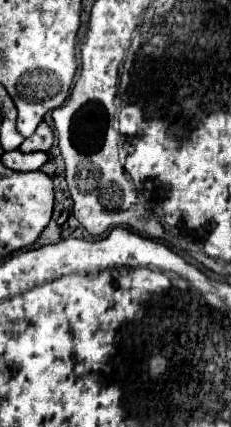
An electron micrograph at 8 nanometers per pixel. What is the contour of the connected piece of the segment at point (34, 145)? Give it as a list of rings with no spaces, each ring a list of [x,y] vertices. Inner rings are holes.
[[[41,122],[37,126],[37,130],[33,132],[33,136],[25,138],[25,142],[19,146],[21,152],[35,152],[35,150],[43,150],[47,152],[53,144],[53,130],[49,128],[47,122]]]

